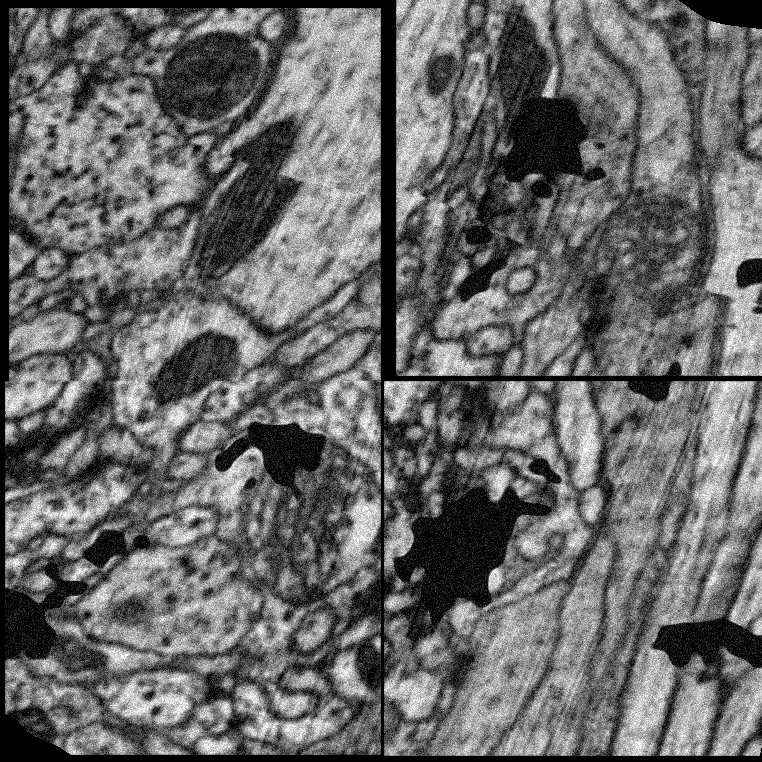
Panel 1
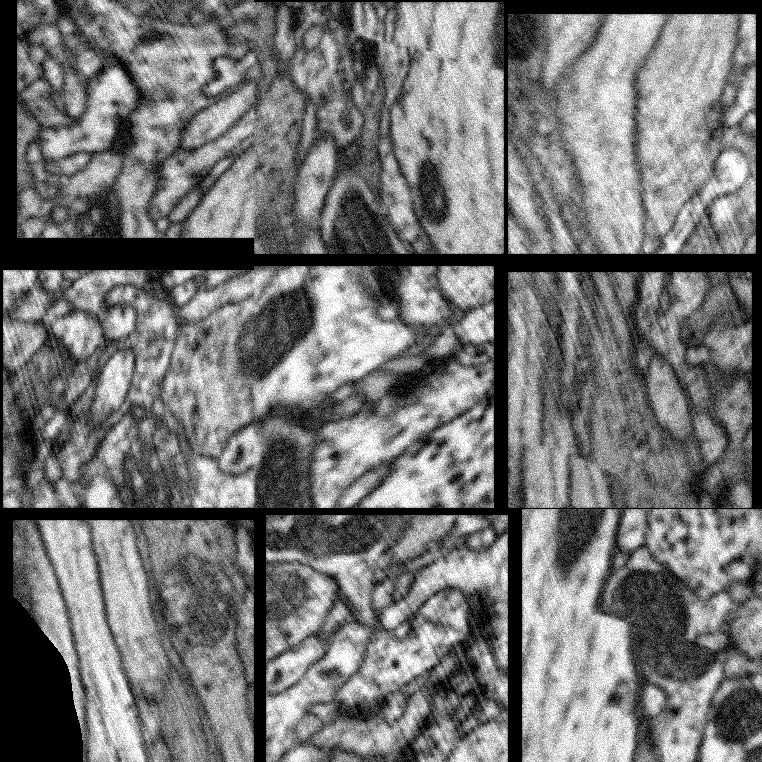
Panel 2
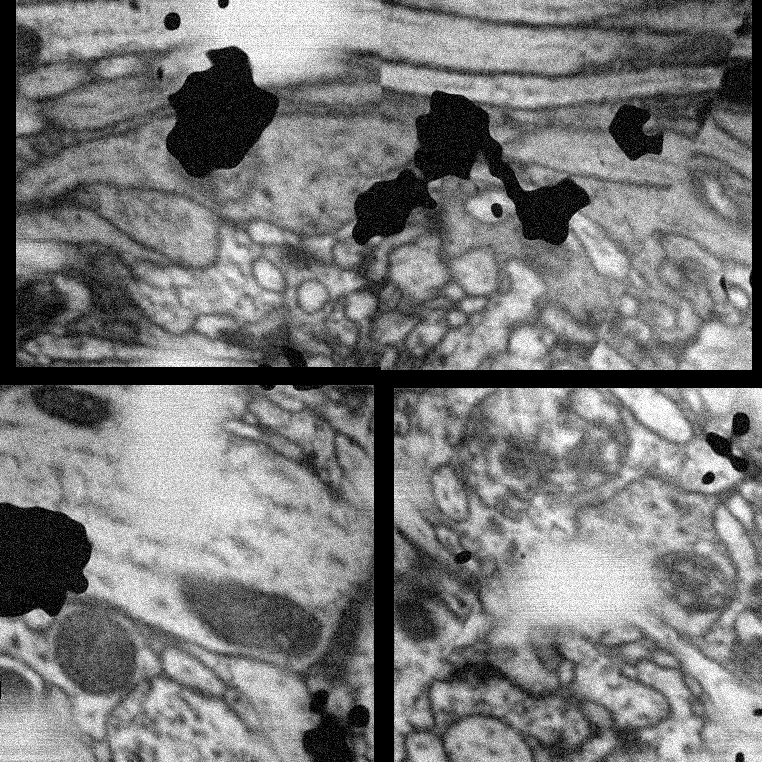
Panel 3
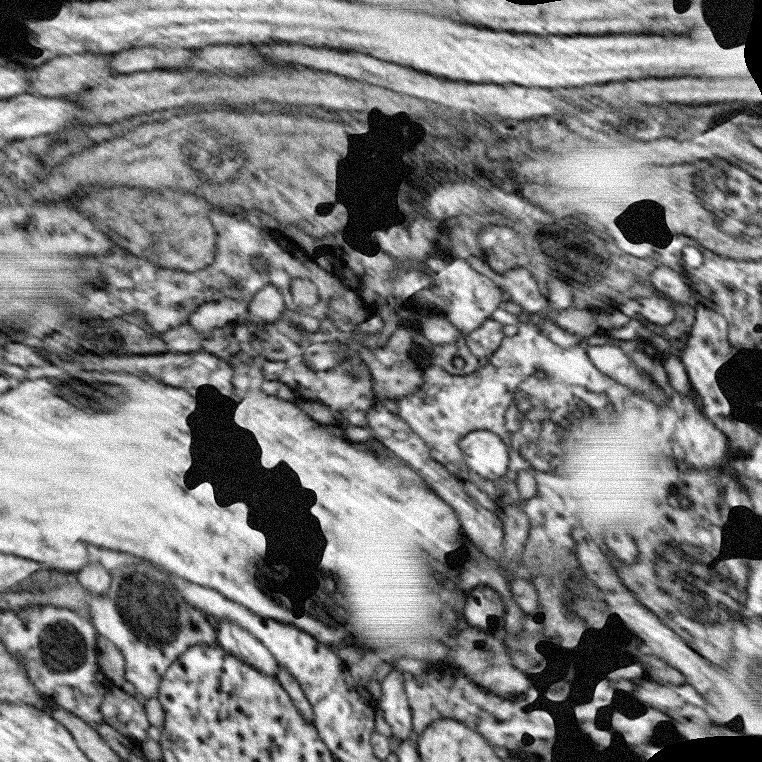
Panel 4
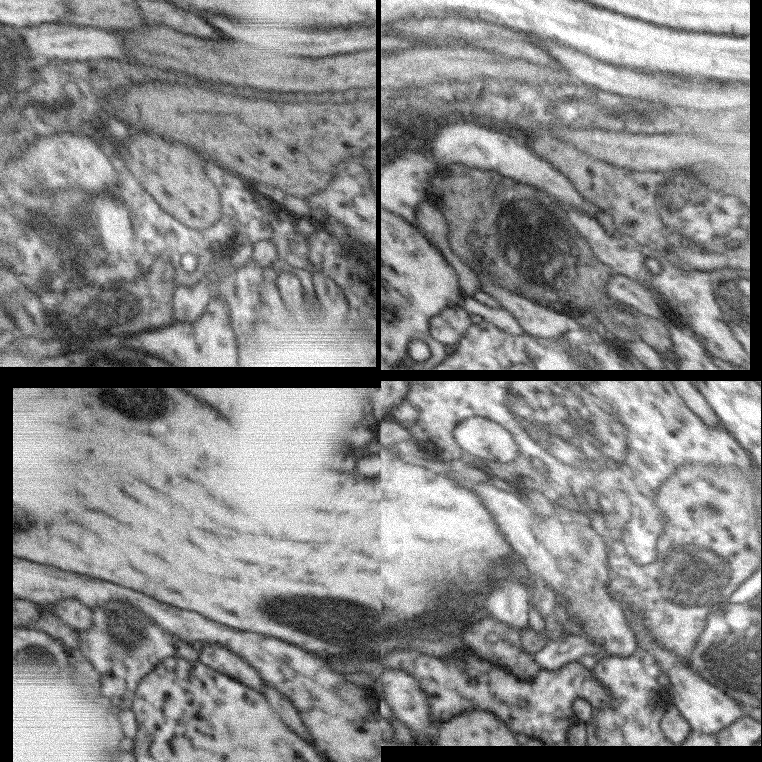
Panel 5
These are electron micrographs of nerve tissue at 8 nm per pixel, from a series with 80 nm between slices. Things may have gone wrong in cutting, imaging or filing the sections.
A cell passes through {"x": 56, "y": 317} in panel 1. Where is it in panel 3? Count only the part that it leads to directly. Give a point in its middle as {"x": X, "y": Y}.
{"x": 424, "y": 752}

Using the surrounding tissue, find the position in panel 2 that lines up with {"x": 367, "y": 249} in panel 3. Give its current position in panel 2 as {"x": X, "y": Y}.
{"x": 718, "y": 429}

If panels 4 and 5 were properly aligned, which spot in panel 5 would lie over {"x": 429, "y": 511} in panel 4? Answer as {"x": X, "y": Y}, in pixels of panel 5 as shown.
{"x": 439, "y": 504}

